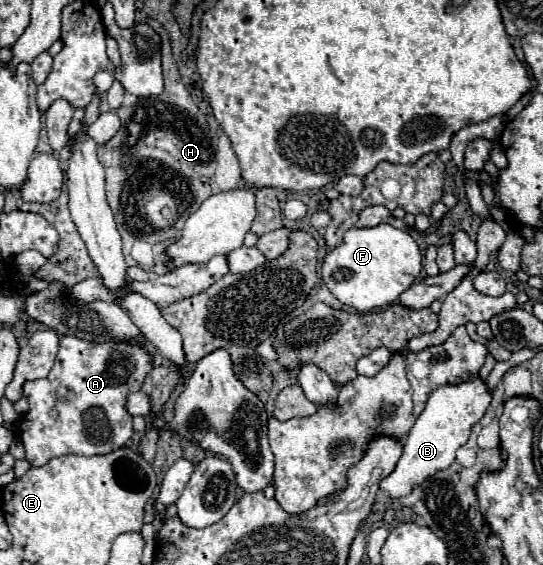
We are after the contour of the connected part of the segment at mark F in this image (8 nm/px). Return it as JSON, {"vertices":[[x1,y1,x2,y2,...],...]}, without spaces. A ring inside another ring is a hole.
{"vertices":[[381,224,347,230,343,242,325,256,321,276,337,300,359,312,369,312,393,304,415,282,421,268,423,256,411,234,391,224]]}

